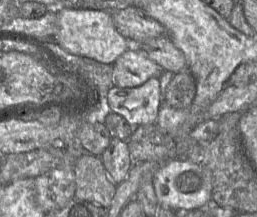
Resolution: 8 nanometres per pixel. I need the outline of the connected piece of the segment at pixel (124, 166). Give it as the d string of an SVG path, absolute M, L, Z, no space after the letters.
M112 138L100 158L108 176L116 185L126 179L133 166L127 141L117 138Z

